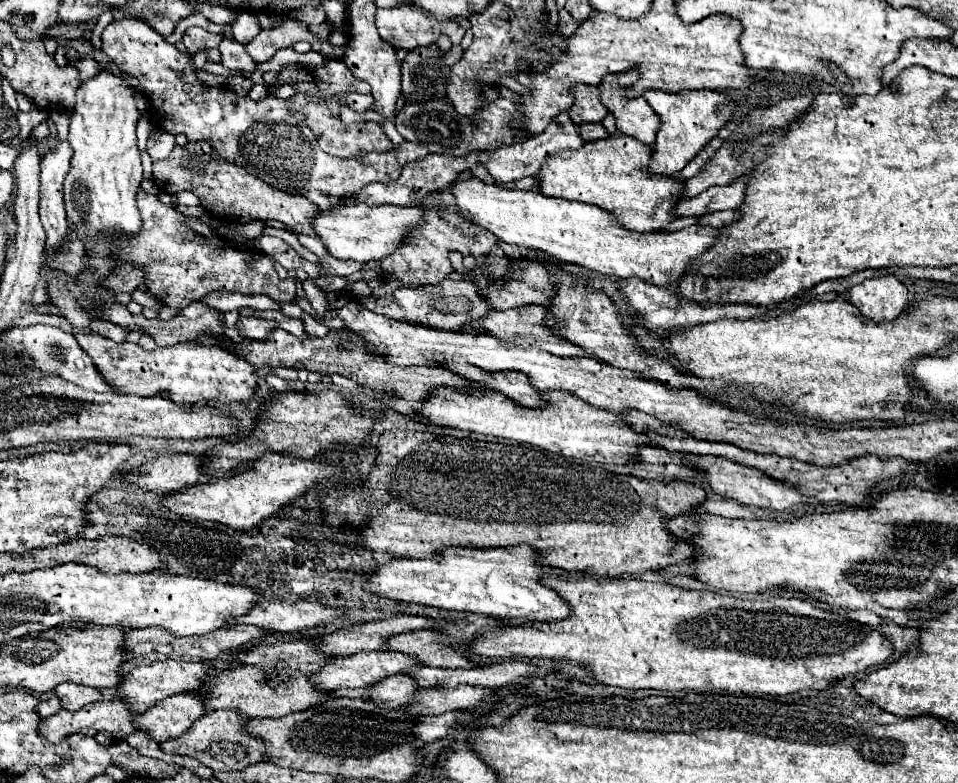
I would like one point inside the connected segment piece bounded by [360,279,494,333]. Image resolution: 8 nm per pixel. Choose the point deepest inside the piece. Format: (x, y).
(452, 305)

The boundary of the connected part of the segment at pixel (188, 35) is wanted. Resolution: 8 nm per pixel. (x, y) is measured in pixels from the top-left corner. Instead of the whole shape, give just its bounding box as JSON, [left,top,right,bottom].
[182,27,222,55]

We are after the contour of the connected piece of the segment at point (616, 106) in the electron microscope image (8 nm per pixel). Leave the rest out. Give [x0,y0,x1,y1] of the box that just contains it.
[600,69,662,145]

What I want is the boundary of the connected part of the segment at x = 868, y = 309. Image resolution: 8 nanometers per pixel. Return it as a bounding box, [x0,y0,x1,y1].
[850,275,908,323]

